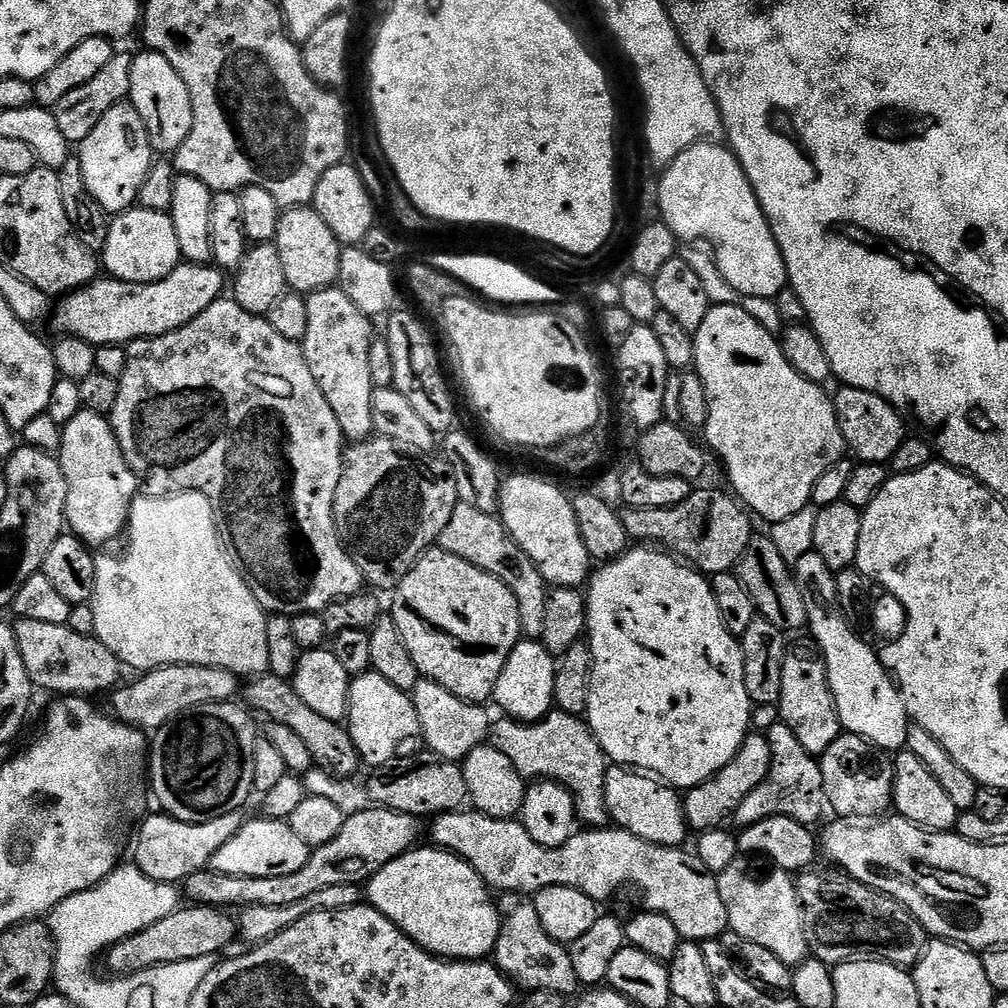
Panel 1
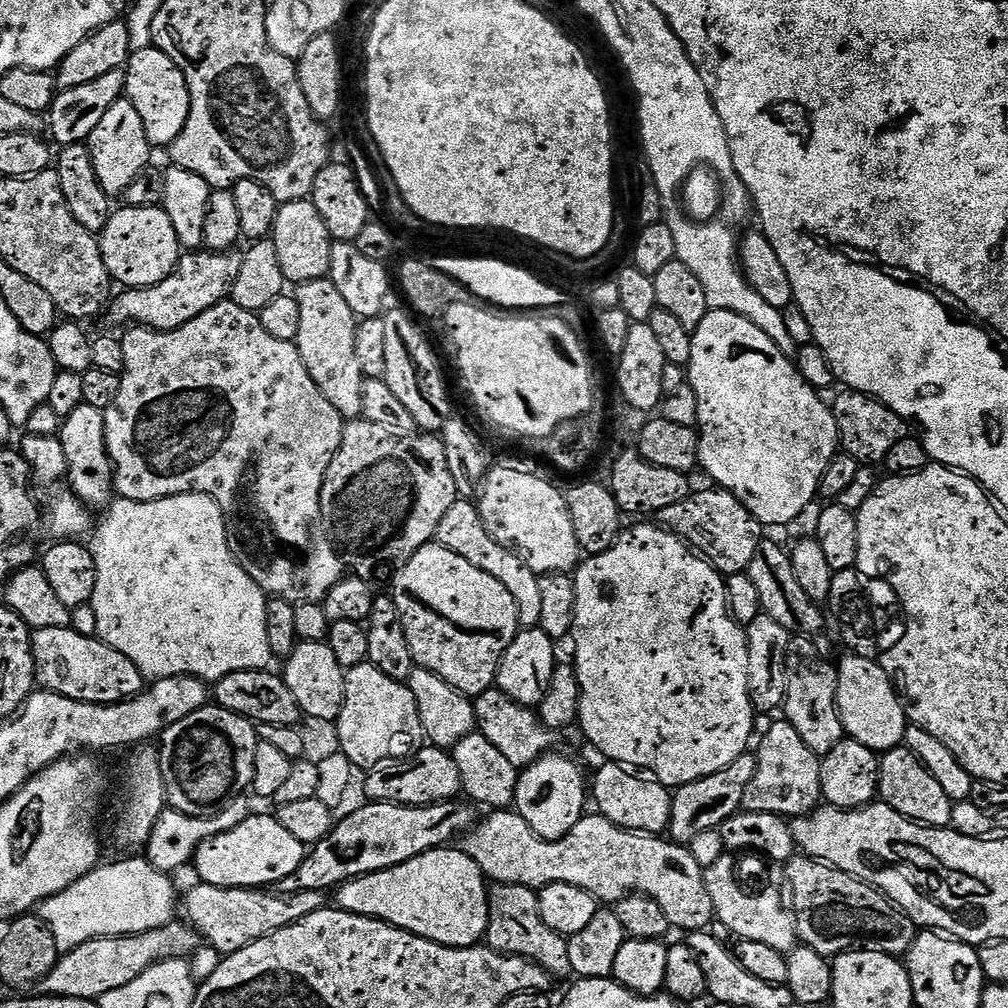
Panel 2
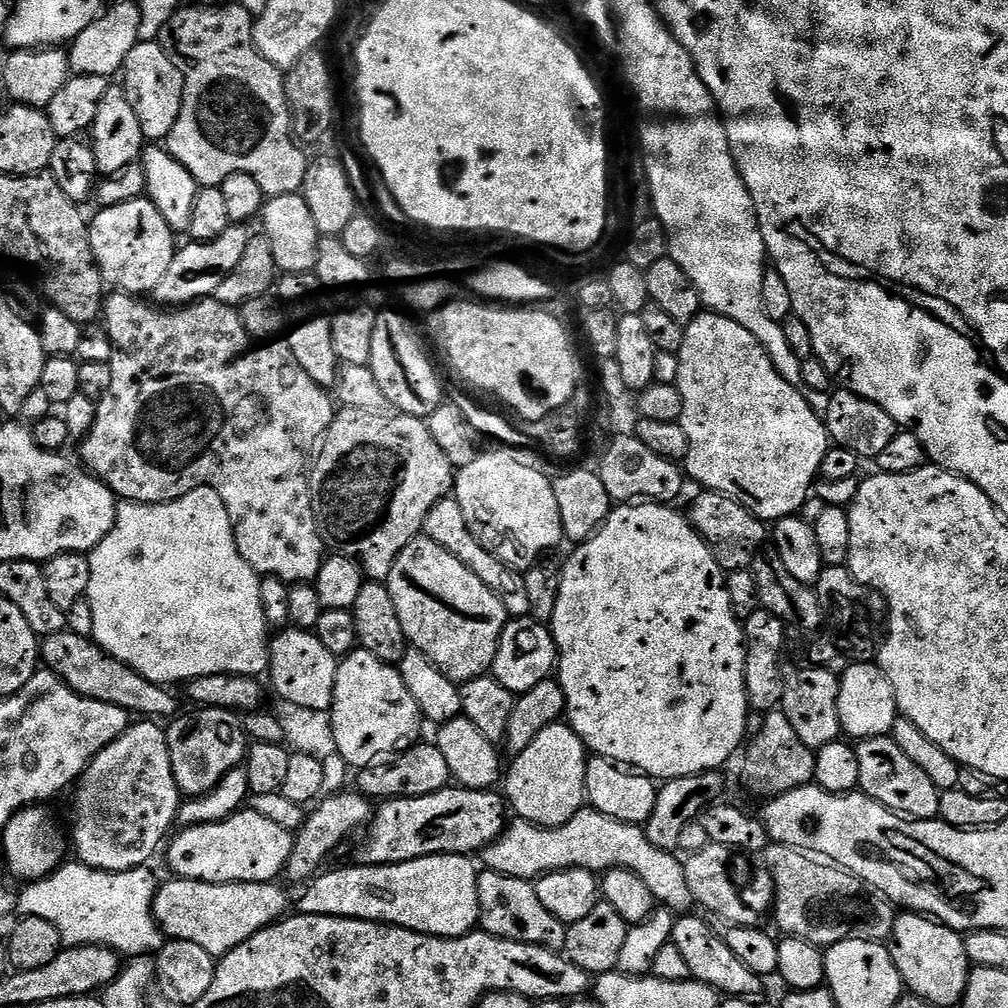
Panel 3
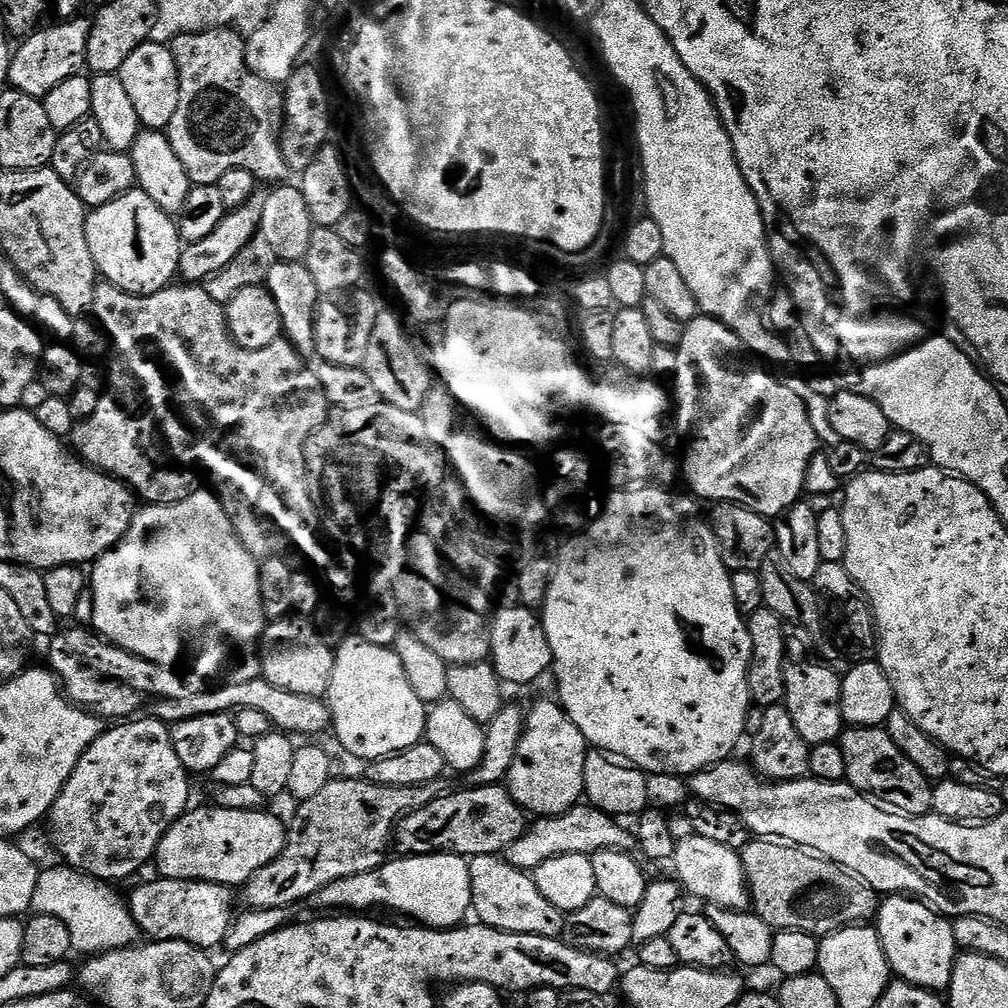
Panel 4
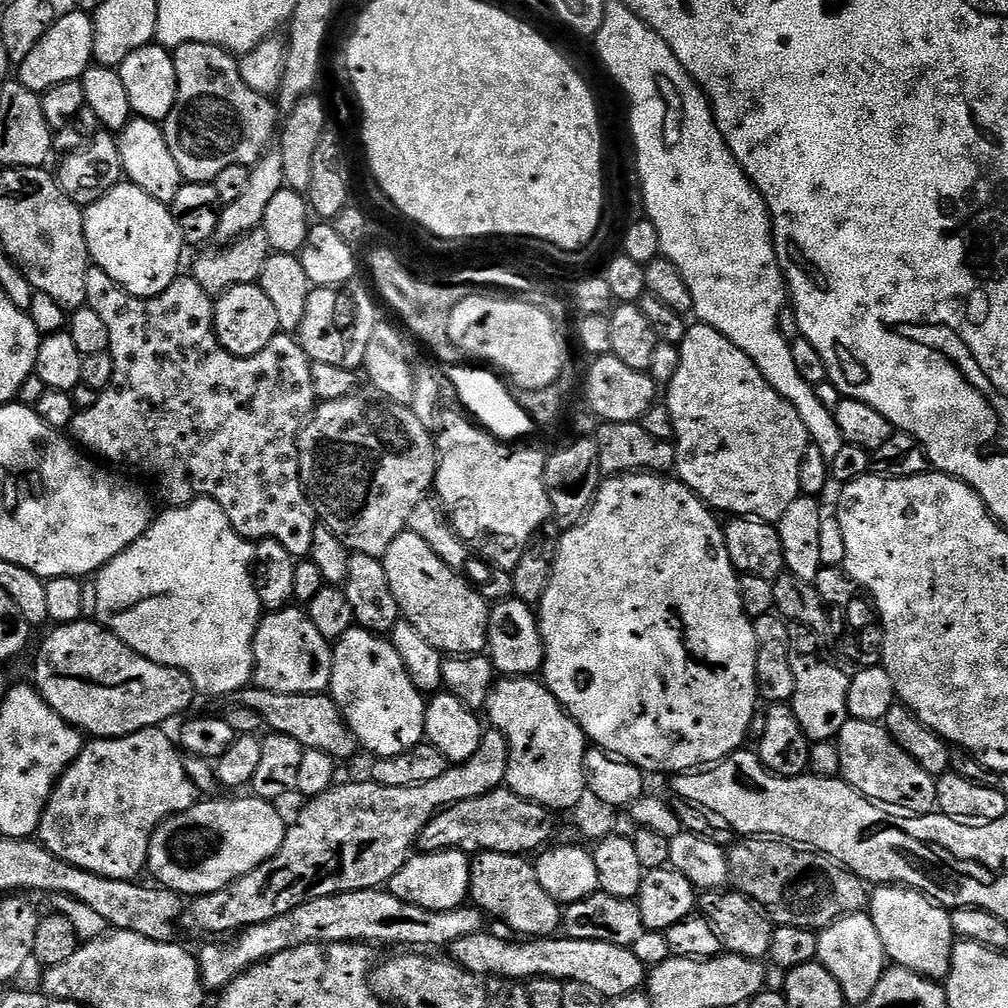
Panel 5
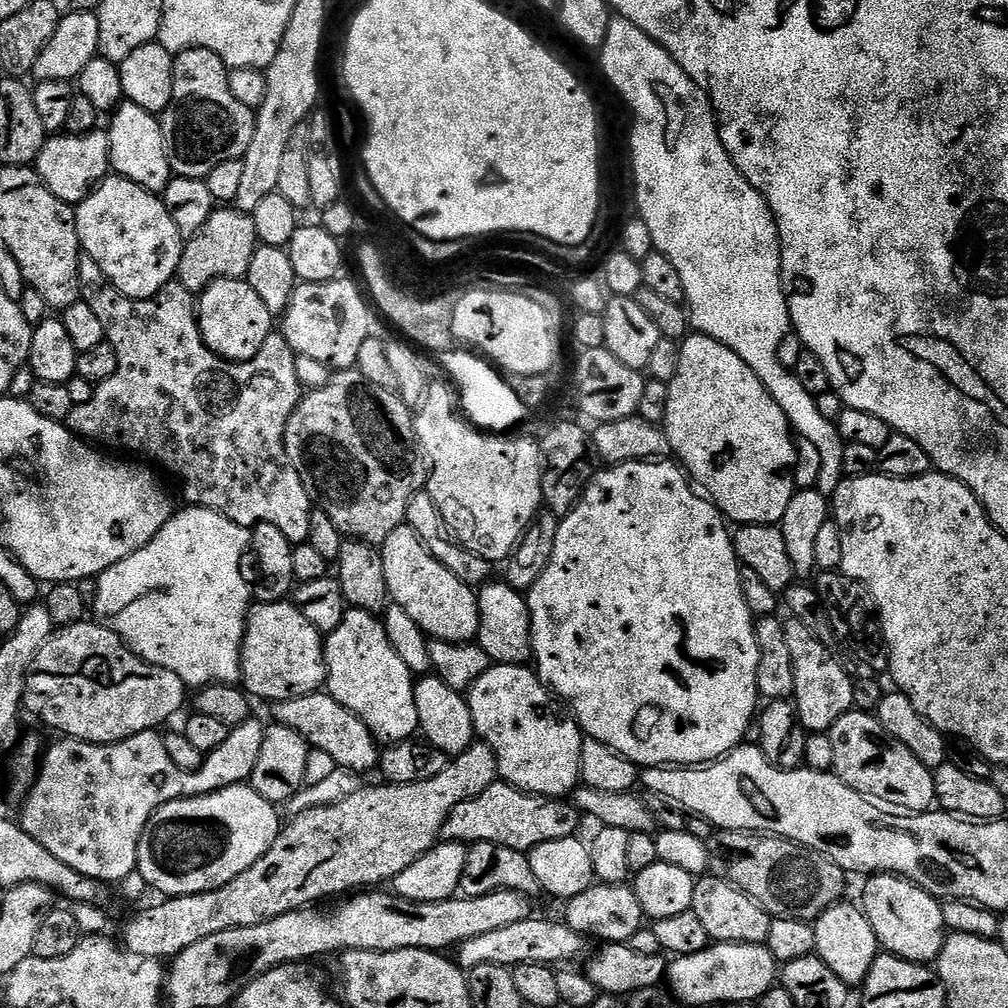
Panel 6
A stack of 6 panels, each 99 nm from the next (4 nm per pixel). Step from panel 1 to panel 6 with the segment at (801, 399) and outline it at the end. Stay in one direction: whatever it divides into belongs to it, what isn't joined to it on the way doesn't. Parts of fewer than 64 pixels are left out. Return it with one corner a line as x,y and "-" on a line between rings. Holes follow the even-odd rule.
689,334
680,345
678,374
674,374
668,389
670,402
666,402
662,427
668,436
671,455
684,471
733,525
779,525
786,514
786,506
790,506
790,498
798,491
796,440
792,425
788,423
786,414
782,414
782,406
770,398
766,386
758,382
758,374
754,374
754,370
750,370
734,350
722,346
722,342
709,336

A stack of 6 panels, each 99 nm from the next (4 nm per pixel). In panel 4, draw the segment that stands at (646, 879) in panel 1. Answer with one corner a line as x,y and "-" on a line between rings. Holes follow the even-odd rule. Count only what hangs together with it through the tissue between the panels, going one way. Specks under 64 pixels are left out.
577,806
560,816
541,816
533,819
528,825
522,838
503,852
505,860
518,870
526,873
535,872
542,862
550,862
550,858
558,858
562,854
582,854
591,856
594,852
601,852
606,848
628,850
633,847
634,836
631,831
623,828
619,819
599,812
591,806

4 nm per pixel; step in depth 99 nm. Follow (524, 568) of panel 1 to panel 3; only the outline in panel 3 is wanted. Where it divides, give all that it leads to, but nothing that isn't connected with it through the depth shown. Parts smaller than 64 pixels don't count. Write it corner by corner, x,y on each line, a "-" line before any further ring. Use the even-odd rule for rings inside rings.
445,498
433,508
432,513
428,515
428,521
424,523
423,535
450,554
454,554
458,562
474,570
474,574
478,574
478,578
482,578
482,582
486,582
486,586
490,586
490,590
498,594
498,598
506,606
509,617
515,618
531,613
530,594
526,592
524,572
503,564
498,557
490,554
490,550
486,550
486,546
482,546
482,542
478,542
478,538
466,522
466,514
462,514
462,506
454,498

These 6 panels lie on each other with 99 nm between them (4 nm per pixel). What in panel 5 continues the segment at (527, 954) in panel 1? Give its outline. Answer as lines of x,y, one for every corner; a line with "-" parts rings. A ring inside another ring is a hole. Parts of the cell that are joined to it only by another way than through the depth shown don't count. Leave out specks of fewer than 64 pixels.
477,852
471,862
468,895
485,917
501,920
520,938
548,938
561,931
562,905
542,890
535,863
527,855

